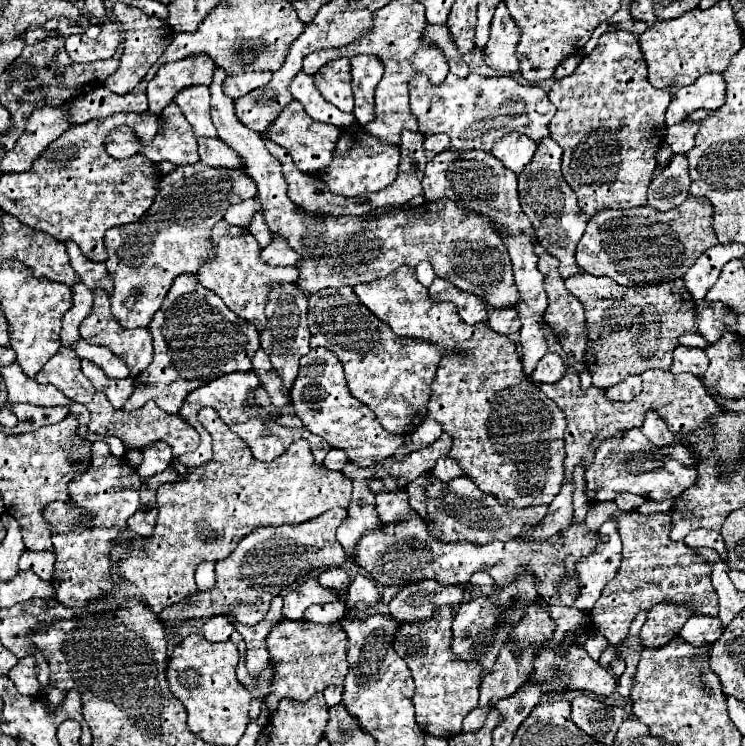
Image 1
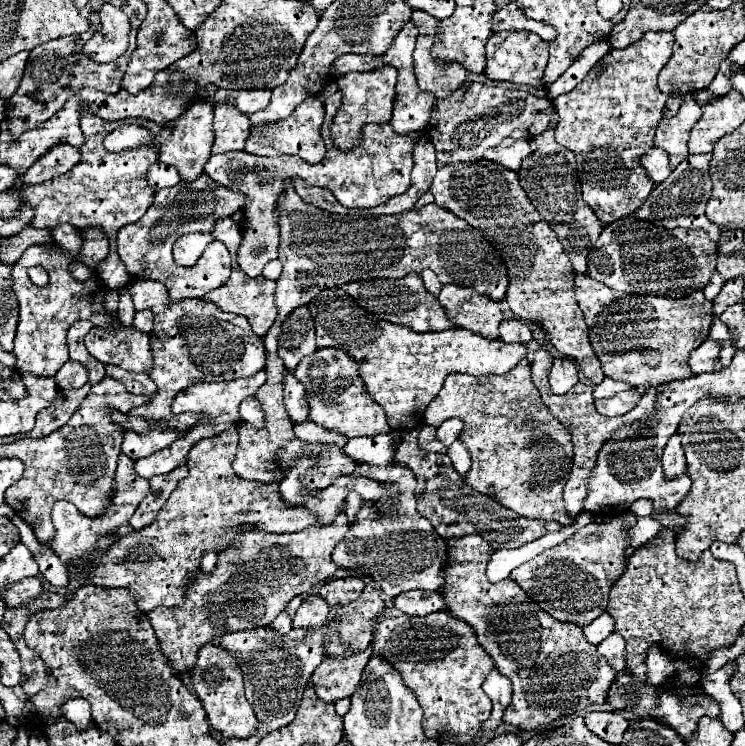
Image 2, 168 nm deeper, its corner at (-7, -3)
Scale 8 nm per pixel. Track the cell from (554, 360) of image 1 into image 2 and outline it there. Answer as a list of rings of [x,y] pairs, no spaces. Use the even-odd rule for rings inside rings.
[[[558,358],[550,370],[550,388],[554,394],[566,394],[578,382],[578,370],[572,360]]]

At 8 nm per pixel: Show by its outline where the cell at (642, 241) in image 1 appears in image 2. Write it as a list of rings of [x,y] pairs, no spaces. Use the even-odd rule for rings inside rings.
[[[626,216],[604,226],[600,238],[588,254],[588,274],[620,292],[682,298],[702,290],[716,268],[718,248],[704,230],[658,228]]]

